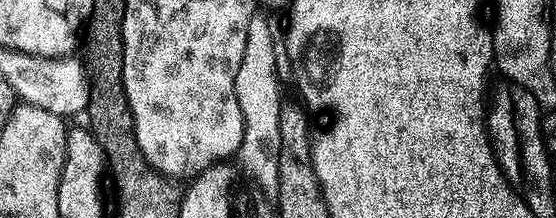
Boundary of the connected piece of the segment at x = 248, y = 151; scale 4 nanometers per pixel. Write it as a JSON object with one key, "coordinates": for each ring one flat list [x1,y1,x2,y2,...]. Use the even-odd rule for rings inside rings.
{"coordinates":[[253,16,250,20,250,28,246,28,246,52,242,56,242,64,238,68,238,76,236,77,236,95,238,96,238,104,242,108,242,116,244,117,244,135,242,136,242,144,238,151,239,165,242,167,243,173,254,183,257,190,261,190,264,197,269,200,275,200,278,196,278,156,280,155,280,133,278,132,278,116,280,115,280,103,282,95,280,95,280,78,276,75,276,46,278,50,278,38,272,35,272,26,266,19,261,16]]}

